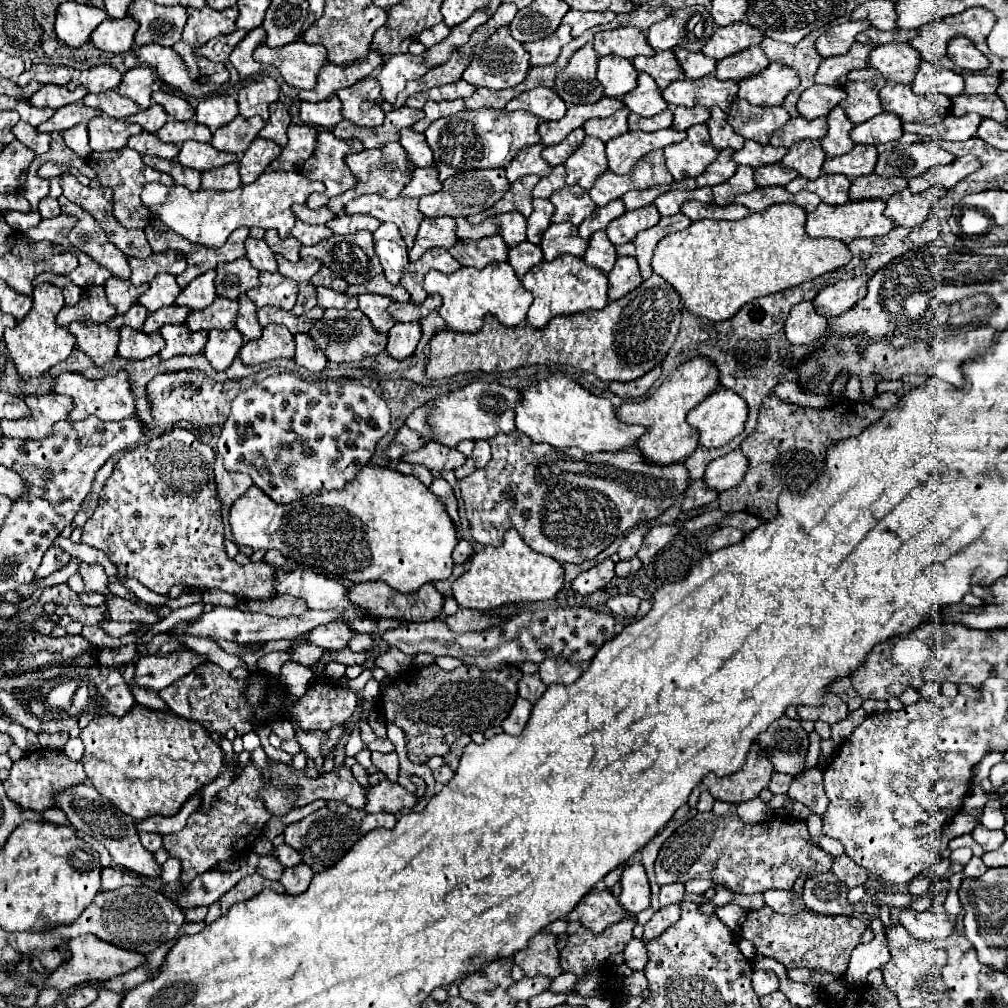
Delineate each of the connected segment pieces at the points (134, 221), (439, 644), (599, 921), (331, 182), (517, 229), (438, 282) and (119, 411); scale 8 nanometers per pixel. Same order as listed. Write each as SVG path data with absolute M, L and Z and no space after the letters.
M121 148L121 150L113 150L113 152L93 152L89 158L87 158L89 166L95 170L97 174L97 180L101 182L101 186L109 186L113 188L115 196L113 196L113 214L115 218L125 226L125 228L145 228L147 220L149 220L149 210L147 206L141 202L141 190L145 184L149 182L155 182L155 180L161 180L163 178L163 184L167 186L173 186L173 178L169 174L163 174L163 172L157 172L149 166L145 166L139 158L139 154L131 148Z
M541 608L533 612L521 612L507 620L503 626L481 632L481 634L449 634L441 620L431 622L403 622L399 628L385 630L381 640L389 646L399 648L403 654L433 654L433 656L455 656L465 664L481 666L483 670L503 668L507 664L535 662L541 664L545 658L563 656L573 664L587 666L595 652L605 640L615 636L615 622L609 616L601 616L589 608Z
M591 890L567 916L567 922L581 922L587 930L601 934L611 924L625 918L625 910L609 890Z
M321 130L321 132L317 134L315 152L313 152L311 158L303 164L303 170L301 170L301 172L303 172L307 178L311 178L311 180L321 180L321 182L327 186L327 190L323 193L309 195L305 204L311 206L311 208L321 208L321 206L325 206L333 196L339 196L339 194L347 192L349 188L353 188L353 186L357 184L357 178L351 174L351 170L349 170L349 166L347 166L347 162L345 162L345 156L347 156L347 154L361 152L361 150L365 150L365 146L363 146L357 138L339 140L339 138L333 136L331 130Z
M507 212L507 214L497 214L491 218L485 218L479 224L469 224L465 218L455 218L457 222L457 236L459 238L473 238L473 240L481 240L485 236L493 236L499 234L503 236L503 240L507 242L509 248L521 244L527 236L527 220L523 214L519 212Z
M507 262L489 264L481 270L477 268L459 268L453 274L441 274L431 270L423 278L423 288L431 294L443 296L443 306L439 308L441 318L455 332L477 332L487 314L493 314L505 326L519 326L533 302L533 294L523 288L513 268Z
M119 370L115 376L105 376L99 380L89 380L79 372L65 372L55 378L53 392L73 398L73 410L67 416L69 422L83 420L87 416L97 416L99 420L123 420L135 414L135 402L133 402L133 394L131 394L131 386L129 386L129 378L125 376L125 370Z

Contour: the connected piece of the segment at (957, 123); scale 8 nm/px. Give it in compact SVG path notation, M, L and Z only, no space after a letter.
M965 114L961 118L945 116L941 122L933 126L903 124L903 130L919 134L923 138L935 138L935 140L969 140L975 136L981 120L983 118L979 114Z

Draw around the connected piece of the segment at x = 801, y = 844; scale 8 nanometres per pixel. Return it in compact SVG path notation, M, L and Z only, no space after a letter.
M697 812L663 842L655 860L655 876L659 884L707 878L733 892L755 894L769 888L791 890L801 874L829 872L831 864L831 854L809 846L805 822L773 816L757 826L741 826L735 814L715 816L713 812Z

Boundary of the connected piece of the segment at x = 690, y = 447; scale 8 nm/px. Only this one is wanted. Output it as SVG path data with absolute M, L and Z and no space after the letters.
M693 358L681 366L677 366L669 378L663 380L663 384L641 402L623 402L615 414L617 420L625 424L641 424L647 428L647 432L637 440L637 448L645 462L655 462L657 466L667 466L675 462L683 462L687 456L691 456L697 448L697 430L693 430L685 416L691 408L695 408L699 402L703 402L715 388L719 386L719 372L715 366L705 362L705 358Z

